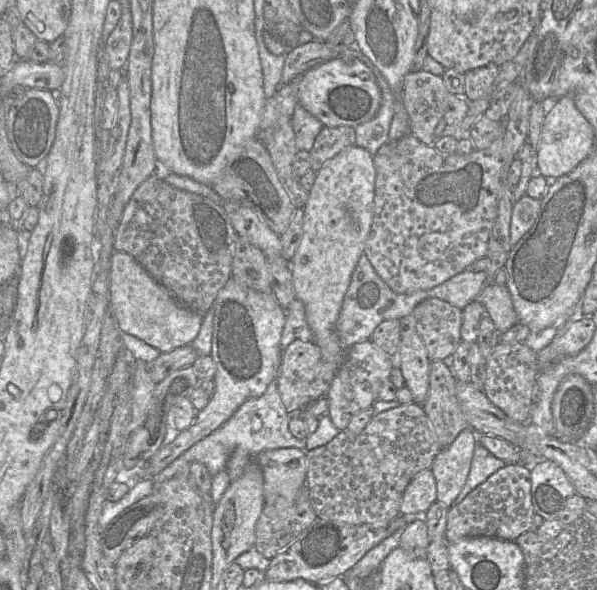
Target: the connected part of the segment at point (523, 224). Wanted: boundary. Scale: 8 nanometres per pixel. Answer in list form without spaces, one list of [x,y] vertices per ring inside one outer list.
[[[522,196],[513,205],[510,222],[510,243],[512,247],[532,228],[541,207],[541,200]]]

